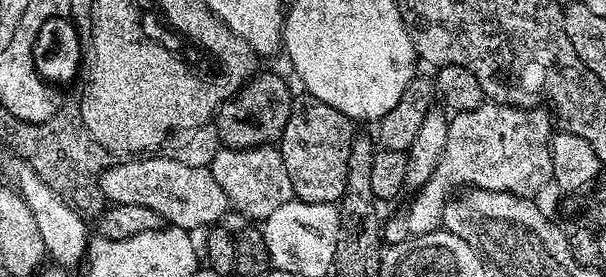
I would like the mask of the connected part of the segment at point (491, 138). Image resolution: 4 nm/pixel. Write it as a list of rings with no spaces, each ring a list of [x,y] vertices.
[[[485,102],[469,112],[455,113],[449,119],[446,150],[434,174],[413,195],[416,197],[408,213],[383,225],[383,239],[389,245],[401,244],[413,236],[437,231],[442,224],[445,204],[453,193],[463,188],[509,192],[526,197],[536,194],[532,192],[542,191],[547,184],[553,183],[550,147],[553,135],[553,117],[544,110],[510,108],[506,104]]]

